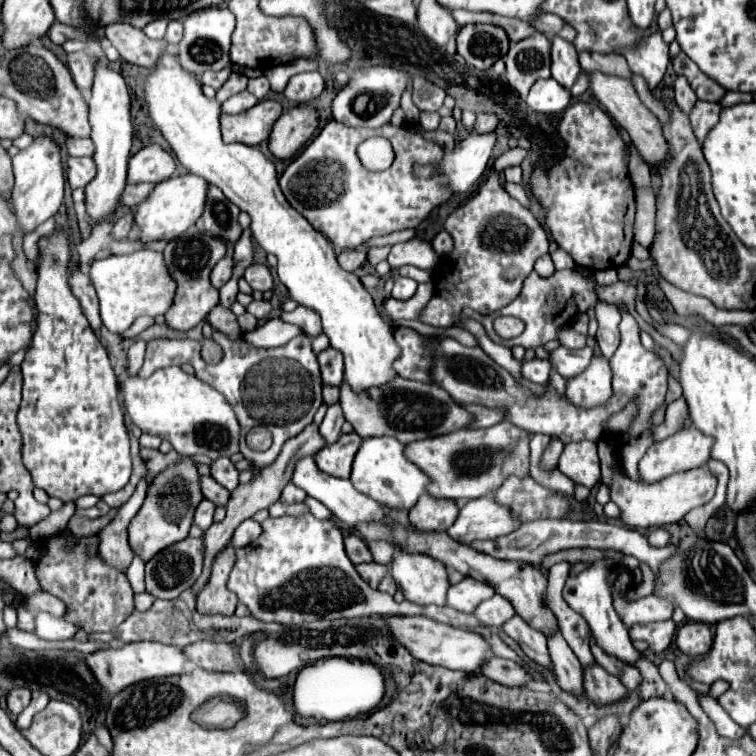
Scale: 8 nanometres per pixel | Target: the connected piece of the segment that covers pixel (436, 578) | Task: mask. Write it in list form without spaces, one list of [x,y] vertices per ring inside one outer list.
[[[395,552],[391,560],[391,576],[405,594],[405,600],[419,606],[445,604],[449,588],[447,568],[437,560],[431,560],[425,554]]]

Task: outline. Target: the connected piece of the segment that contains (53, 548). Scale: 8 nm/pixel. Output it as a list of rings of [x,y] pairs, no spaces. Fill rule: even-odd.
[[[53,536],[45,542],[39,542],[41,558],[35,562],[41,588],[61,598],[69,608],[65,618],[69,622],[81,622],[87,634],[113,632],[133,612],[133,590],[127,582],[127,576],[99,560],[97,540],[97,536],[79,538],[73,552],[65,552],[65,538]]]

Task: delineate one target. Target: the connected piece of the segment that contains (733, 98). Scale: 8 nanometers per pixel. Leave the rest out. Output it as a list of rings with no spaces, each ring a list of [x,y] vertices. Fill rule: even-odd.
[[[727,92],[727,94],[723,96],[723,100],[719,100],[719,102],[721,102],[721,106],[733,106],[733,104],[737,104],[737,102],[751,102],[751,100],[753,100],[753,96],[751,96],[751,94]]]

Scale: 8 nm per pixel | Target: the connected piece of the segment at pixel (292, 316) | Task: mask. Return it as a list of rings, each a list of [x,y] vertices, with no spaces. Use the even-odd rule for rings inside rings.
[[[297,306],[293,312],[281,312],[279,318],[281,318],[283,322],[287,322],[287,324],[299,326],[301,332],[303,332],[305,336],[309,336],[311,340],[321,334],[321,320],[319,320],[317,312],[313,312],[313,310],[309,310],[309,308]]]

